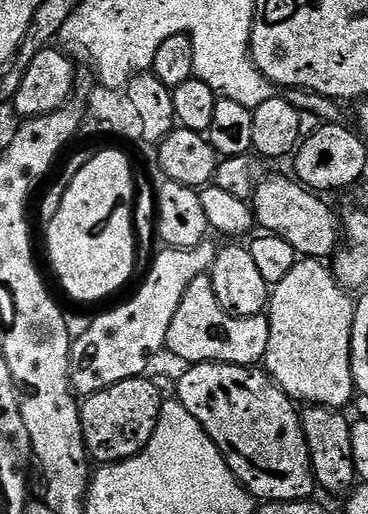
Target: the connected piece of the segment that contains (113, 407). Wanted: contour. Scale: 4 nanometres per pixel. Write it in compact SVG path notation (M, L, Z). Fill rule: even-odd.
M150 378L117 382L86 397L81 411L88 457L100 465L117 464L120 460L128 460L138 452L144 452L159 425L164 399L164 394L157 390Z

